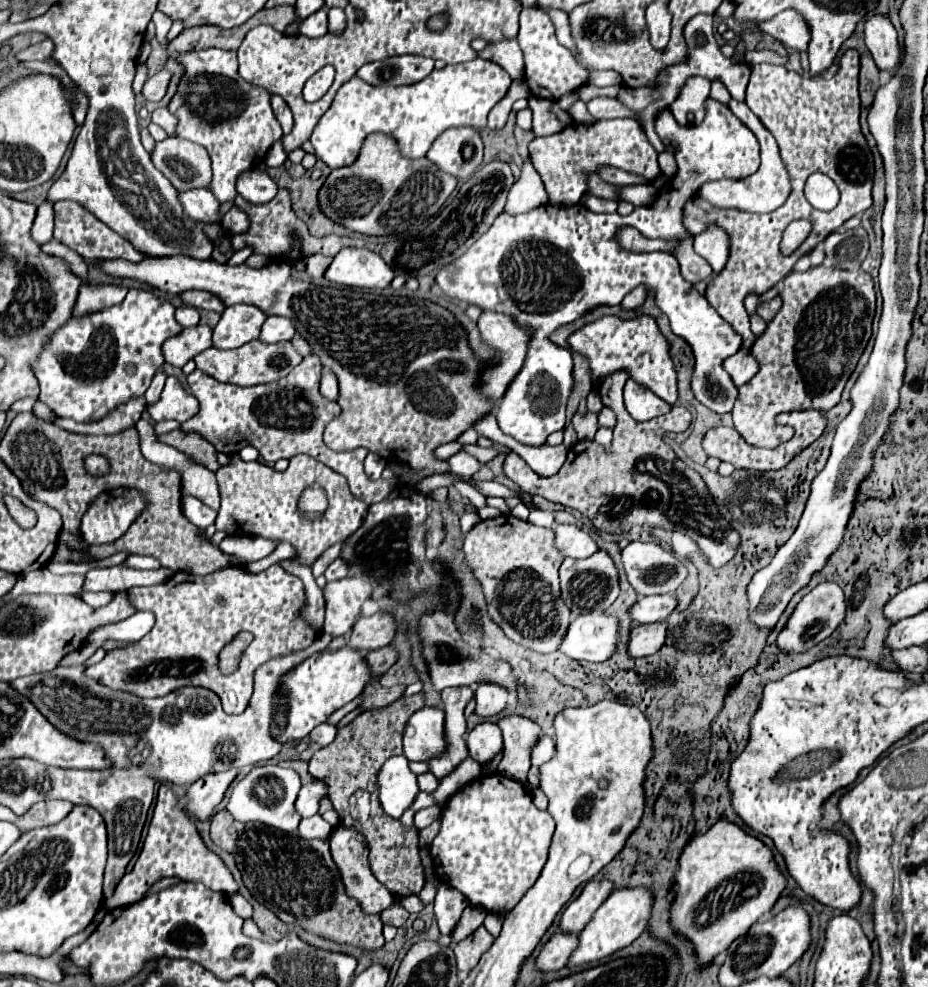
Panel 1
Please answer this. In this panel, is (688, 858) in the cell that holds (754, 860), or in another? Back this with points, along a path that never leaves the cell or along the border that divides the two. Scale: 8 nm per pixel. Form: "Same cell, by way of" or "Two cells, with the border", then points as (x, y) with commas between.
Same cell, by way of (718, 861)

